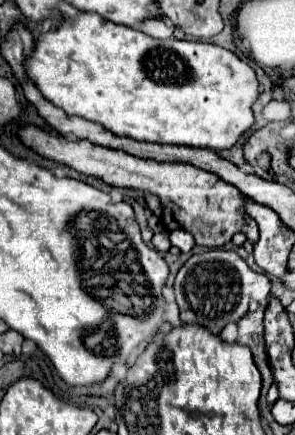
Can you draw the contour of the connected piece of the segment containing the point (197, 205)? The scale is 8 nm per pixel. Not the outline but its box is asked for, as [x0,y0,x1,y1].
[18,125,258,247]

